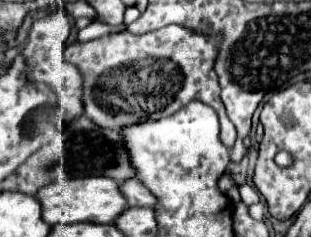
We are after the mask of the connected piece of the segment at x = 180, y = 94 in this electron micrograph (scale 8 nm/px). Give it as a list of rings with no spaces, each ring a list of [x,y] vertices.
[[[173,24],[143,36],[133,36],[131,32],[119,32],[119,34],[107,34],[89,42],[73,42],[65,48],[65,60],[73,62],[73,66],[77,66],[77,70],[83,76],[83,112],[93,122],[97,122],[97,126],[121,130],[137,122],[171,116],[191,100],[199,100],[203,104],[209,104],[217,112],[220,139],[231,150],[237,139],[237,130],[229,120],[229,116],[225,114],[225,106],[219,96],[221,88],[215,72],[215,60],[217,60],[219,48],[221,48],[221,38],[217,38],[217,34],[215,36],[197,34],[195,30]]]

